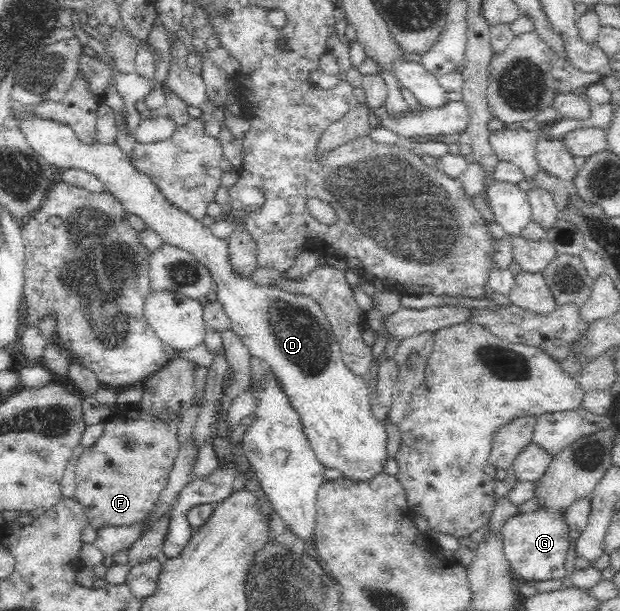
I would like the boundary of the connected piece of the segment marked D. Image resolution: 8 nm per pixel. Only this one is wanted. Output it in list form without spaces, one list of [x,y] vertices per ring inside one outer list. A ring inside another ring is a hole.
[[[40,118],[17,120],[29,146],[43,157],[53,168],[84,170],[94,174],[104,190],[113,195],[123,206],[128,216],[140,218],[151,232],[155,232],[164,244],[175,246],[181,250],[193,253],[198,262],[206,266],[213,277],[212,298],[221,303],[231,321],[233,332],[247,345],[253,356],[269,364],[271,370],[279,377],[291,405],[300,415],[304,434],[311,445],[317,461],[323,468],[339,470],[345,479],[355,482],[369,482],[383,473],[387,459],[386,426],[378,422],[370,408],[369,384],[367,378],[356,377],[345,365],[342,359],[340,344],[332,331],[321,307],[310,298],[296,297],[272,286],[255,286],[250,278],[239,278],[232,274],[228,261],[228,244],[226,239],[213,235],[209,227],[201,221],[191,218],[182,210],[176,209],[159,193],[156,184],[151,179],[133,168],[128,155],[123,153],[117,144],[87,146],[76,139],[75,133],[67,125]]]

